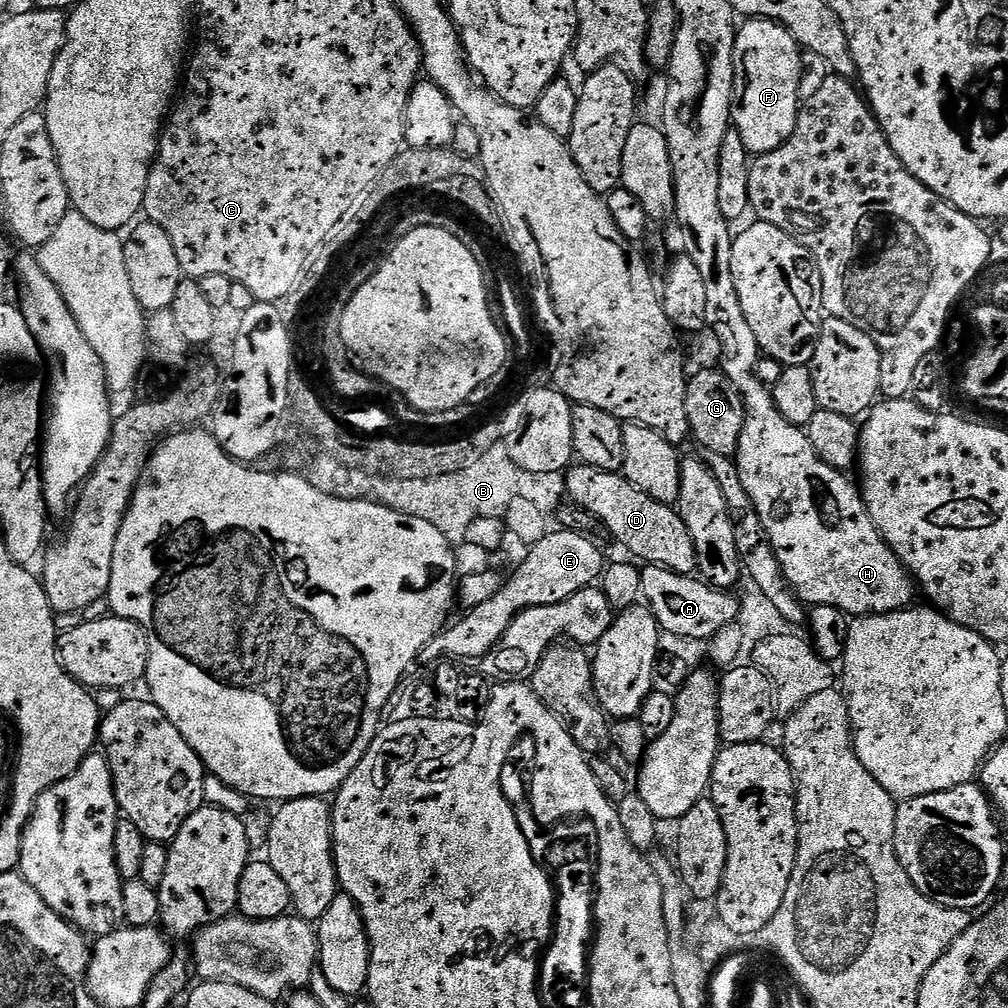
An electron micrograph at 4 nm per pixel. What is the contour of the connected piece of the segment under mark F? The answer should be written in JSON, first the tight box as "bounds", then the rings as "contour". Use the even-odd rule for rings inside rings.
{"bounds":[731,18,802,154],"contour":[[[748,18],[739,25],[734,46],[731,127],[741,135],[750,154],[774,150],[794,134],[802,103],[800,55],[800,45],[777,21]]]}

